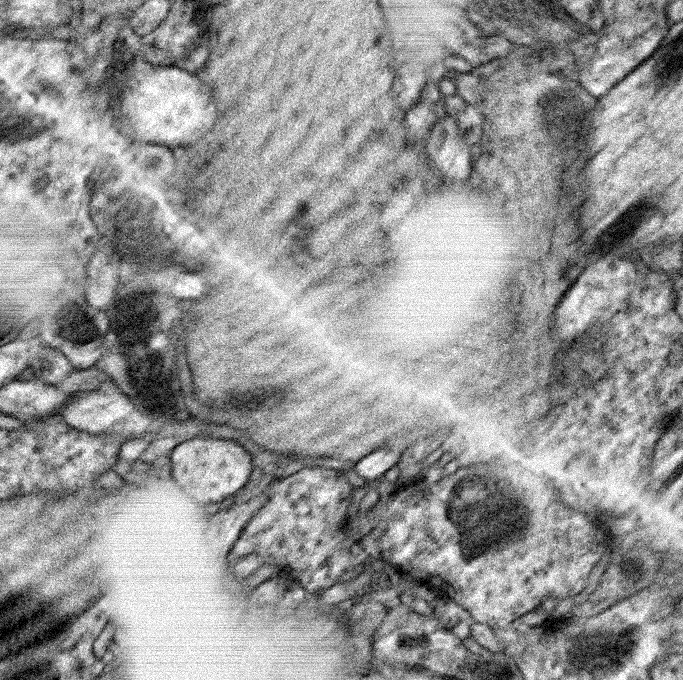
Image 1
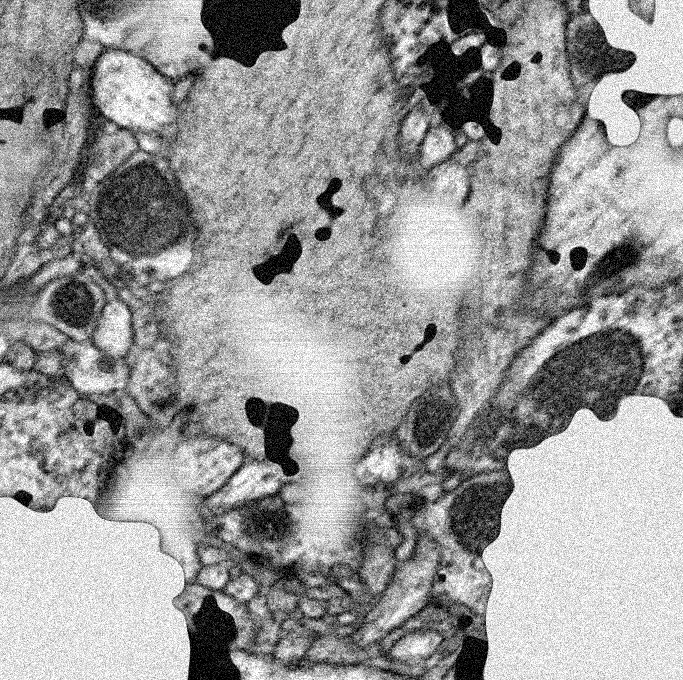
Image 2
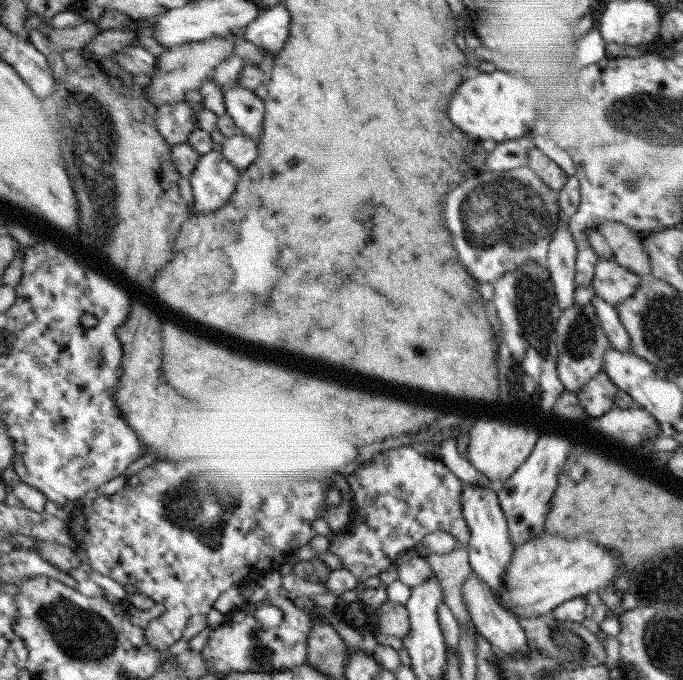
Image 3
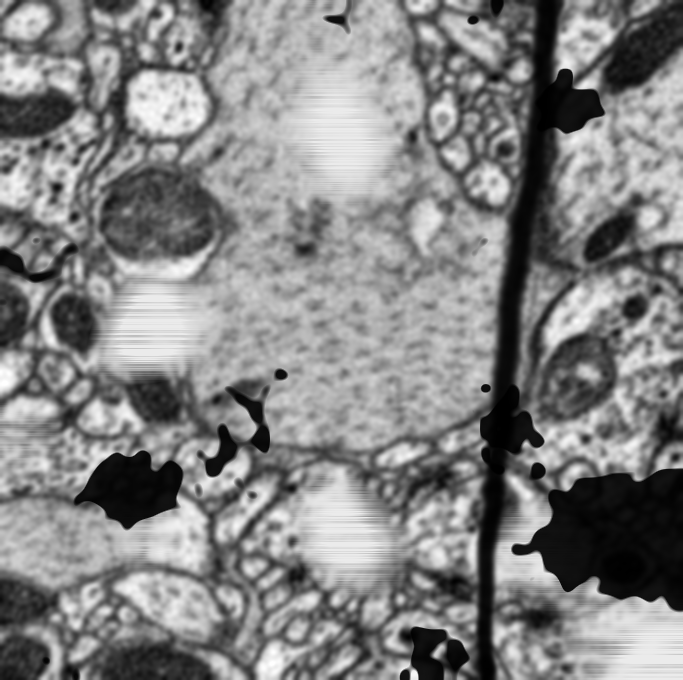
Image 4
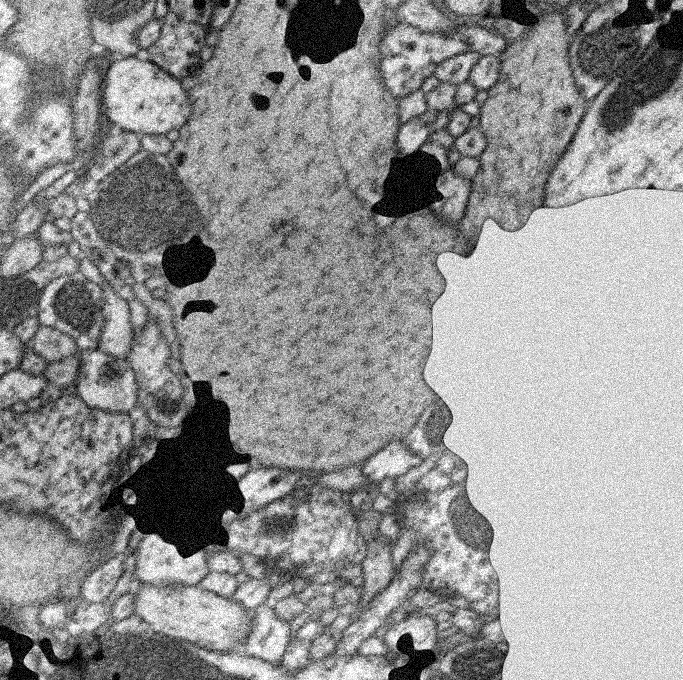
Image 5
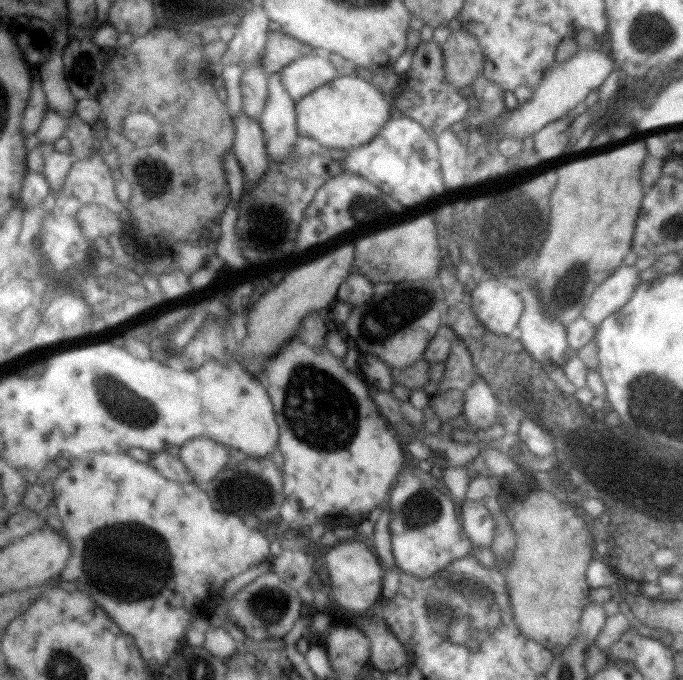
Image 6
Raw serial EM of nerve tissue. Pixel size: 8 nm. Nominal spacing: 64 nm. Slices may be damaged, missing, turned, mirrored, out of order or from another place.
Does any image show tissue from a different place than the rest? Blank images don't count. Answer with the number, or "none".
6

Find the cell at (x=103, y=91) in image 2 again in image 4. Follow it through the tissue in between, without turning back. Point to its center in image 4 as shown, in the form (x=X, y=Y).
(x=162, y=105)

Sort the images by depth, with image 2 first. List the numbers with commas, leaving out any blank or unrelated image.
2, 5, 4, 1, 3

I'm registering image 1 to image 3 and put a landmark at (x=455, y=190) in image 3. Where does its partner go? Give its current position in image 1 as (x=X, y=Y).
(x=214, y=215)

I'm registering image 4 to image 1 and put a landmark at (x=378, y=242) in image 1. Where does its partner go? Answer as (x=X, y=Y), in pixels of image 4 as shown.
(x=407, y=253)

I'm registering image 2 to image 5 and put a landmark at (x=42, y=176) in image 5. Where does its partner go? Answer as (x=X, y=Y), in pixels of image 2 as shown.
(x=39, y=175)

